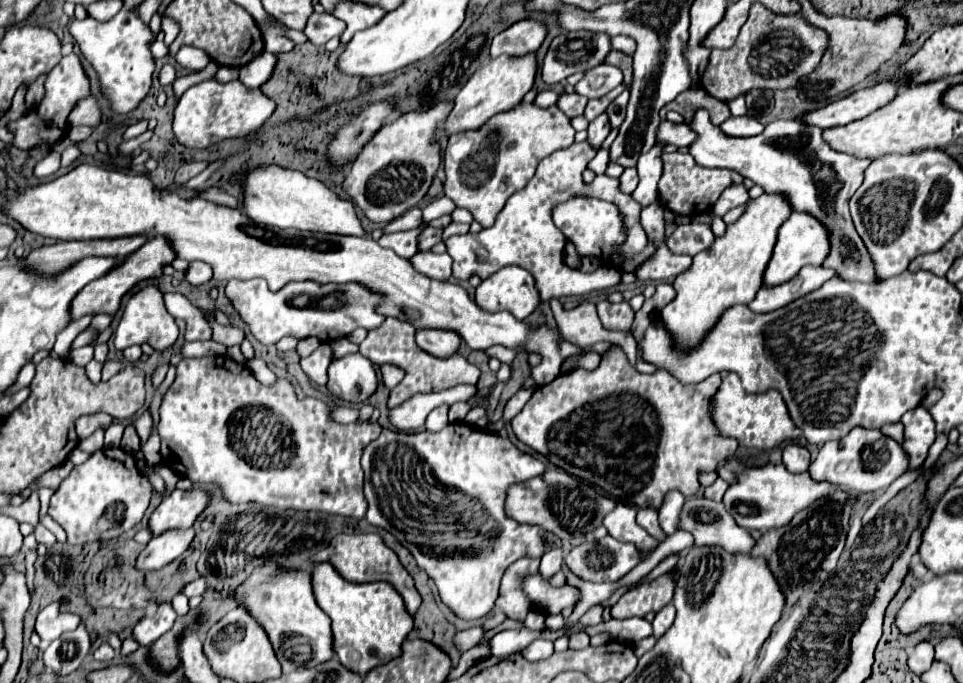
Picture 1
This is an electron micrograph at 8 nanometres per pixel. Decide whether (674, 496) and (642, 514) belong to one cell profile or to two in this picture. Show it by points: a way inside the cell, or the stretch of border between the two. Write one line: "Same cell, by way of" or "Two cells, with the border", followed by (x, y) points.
Two cells, with the border (657, 510), (659, 527), (668, 536)

